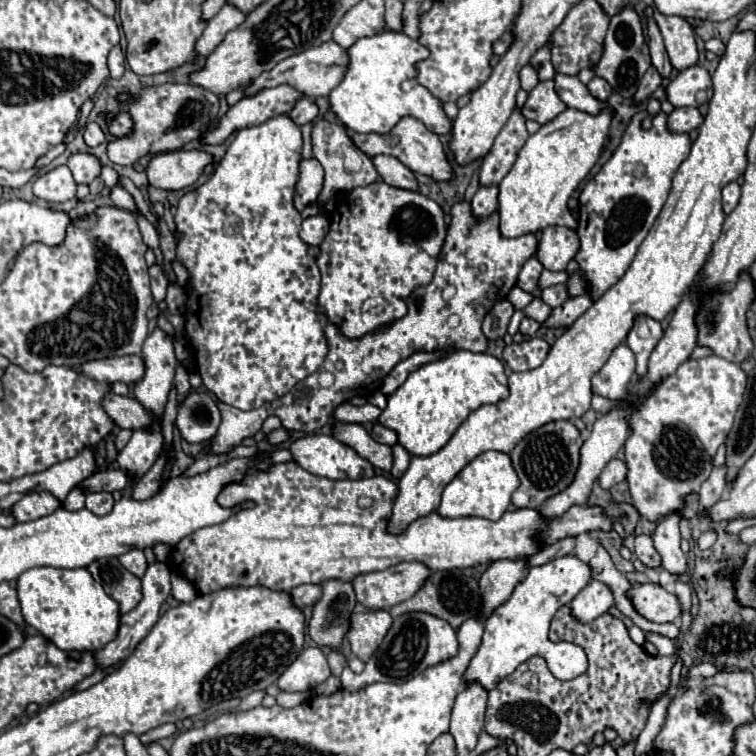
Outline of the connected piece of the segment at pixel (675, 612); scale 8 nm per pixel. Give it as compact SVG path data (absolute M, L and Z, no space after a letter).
M634 584L626 594L634 610L650 622L674 622L682 612L678 598L660 584Z

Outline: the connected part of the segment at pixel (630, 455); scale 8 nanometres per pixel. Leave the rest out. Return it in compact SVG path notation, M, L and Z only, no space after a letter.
M708 356L702 360L684 362L678 372L666 378L654 394L640 406L630 418L632 434L626 440L626 464L628 464L628 484L632 494L632 504L646 520L654 522L666 514L672 514L684 506L684 496L698 492L700 484L710 476L712 458L718 446L726 440L738 406L742 404L742 394L746 388L744 370L720 356Z

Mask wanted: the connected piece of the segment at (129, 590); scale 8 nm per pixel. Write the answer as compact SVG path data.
M116 558L94 560L88 566L88 572L94 576L98 584L102 584L104 592L118 602L120 614L130 612L142 600L140 578L130 574Z

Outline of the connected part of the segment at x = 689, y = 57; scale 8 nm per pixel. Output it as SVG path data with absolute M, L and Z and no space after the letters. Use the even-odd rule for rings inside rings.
M654 8L654 18L660 26L666 52L676 70L686 70L698 62L694 26L682 16L664 16Z

